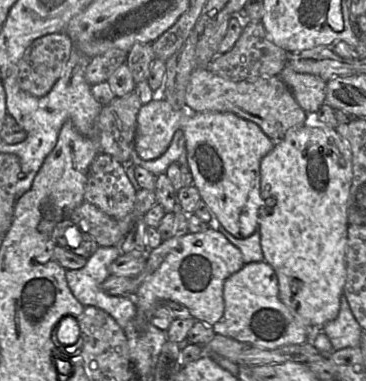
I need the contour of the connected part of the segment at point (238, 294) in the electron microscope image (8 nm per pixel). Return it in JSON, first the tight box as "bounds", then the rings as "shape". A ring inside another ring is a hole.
{"bounds":[223,261,316,349],"shape":[[[266,261],[250,262],[229,276],[223,284],[224,314],[227,336],[258,348],[276,349],[291,344],[312,344],[316,327],[305,326],[279,297],[277,275]]]}

